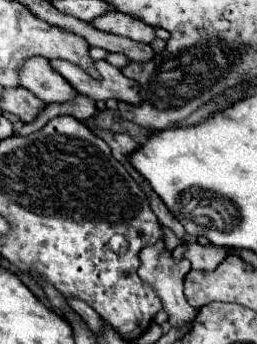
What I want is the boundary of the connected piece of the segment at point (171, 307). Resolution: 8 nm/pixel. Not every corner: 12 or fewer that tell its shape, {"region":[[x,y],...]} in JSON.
{"region":[[163,241],[141,251],[139,277],[149,283],[171,327],[193,325],[183,293],[187,259],[175,261]]}

